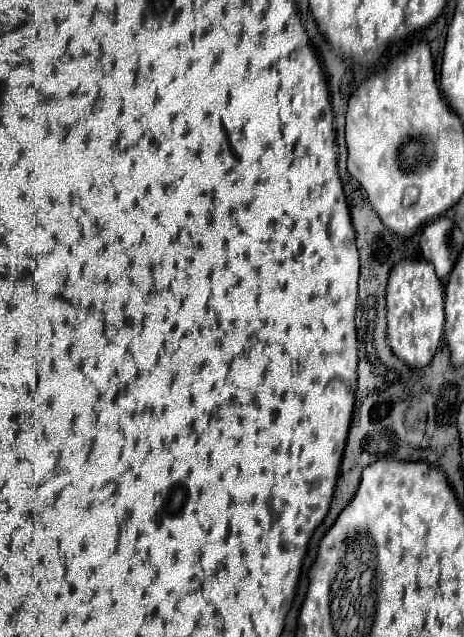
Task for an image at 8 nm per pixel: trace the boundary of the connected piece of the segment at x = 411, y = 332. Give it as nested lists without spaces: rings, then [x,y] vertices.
[[[402,259],[394,265],[386,289],[386,311],[388,343],[394,355],[410,367],[426,367],[432,361],[444,331],[444,289],[432,263],[424,259]]]

